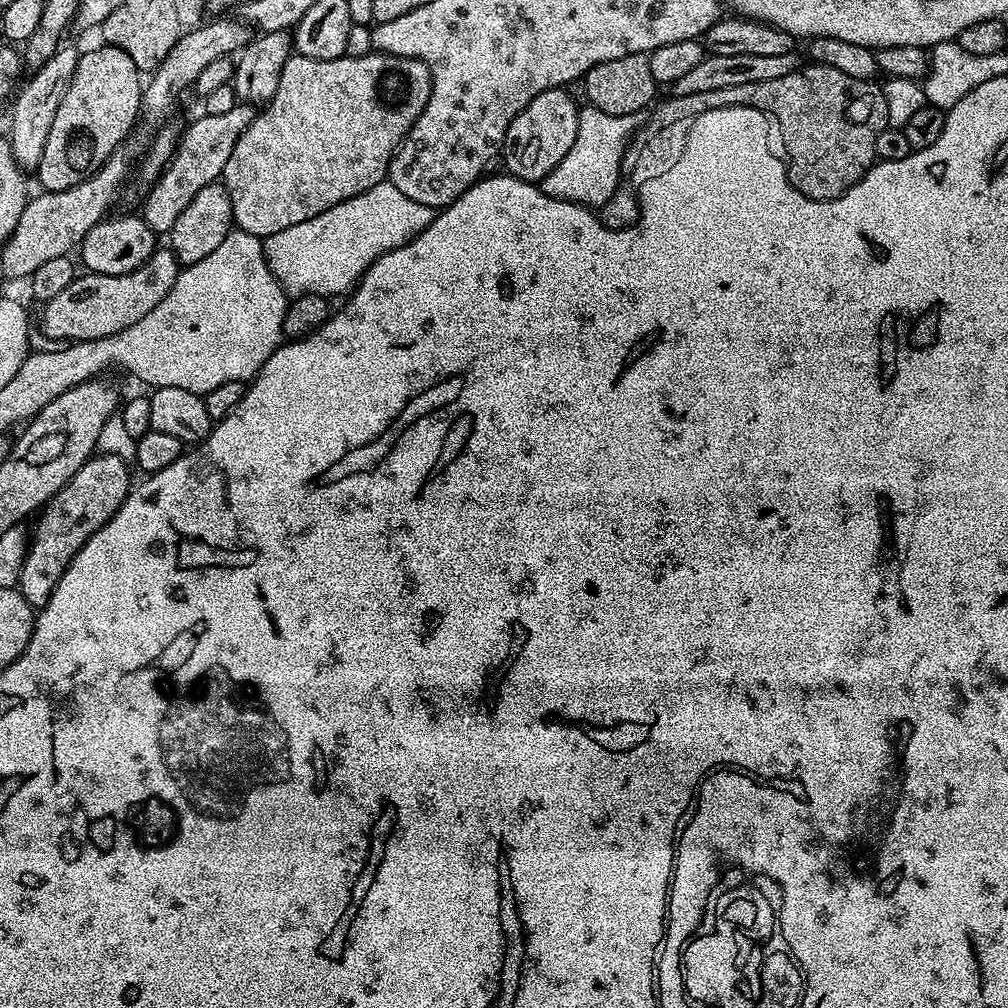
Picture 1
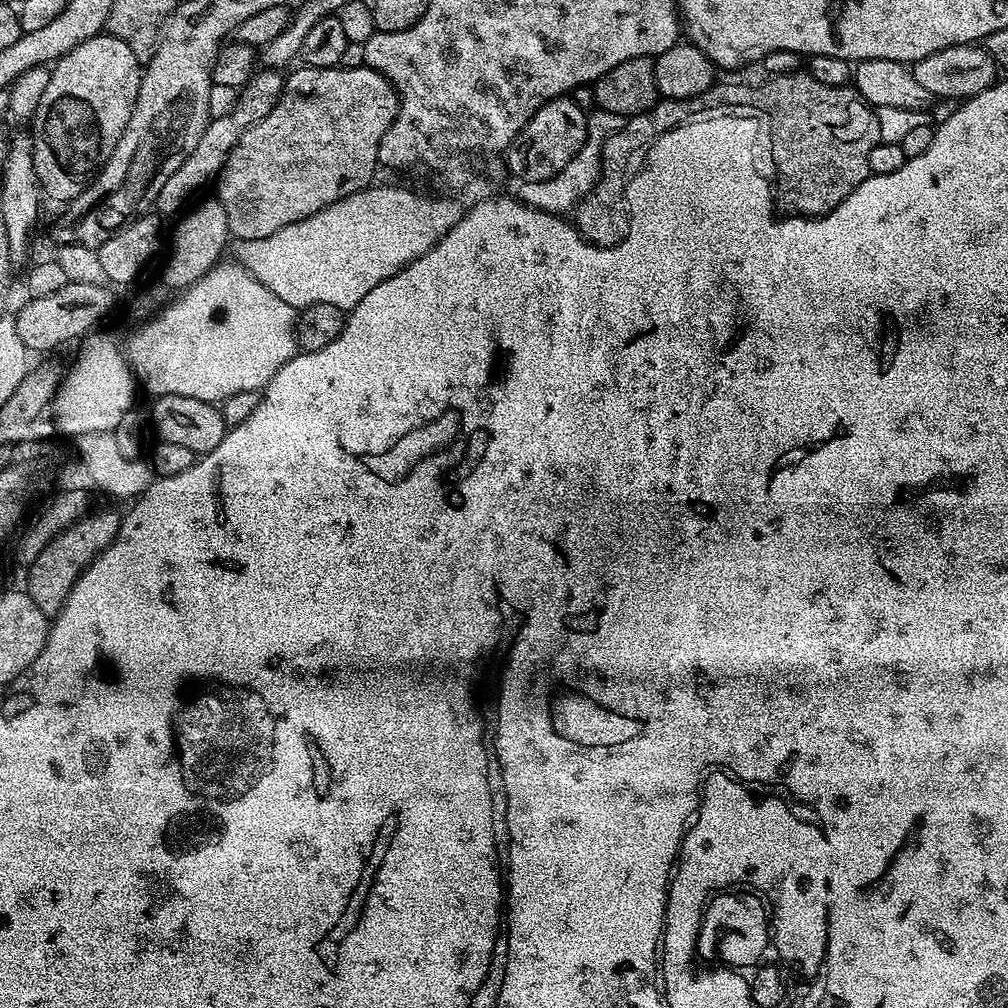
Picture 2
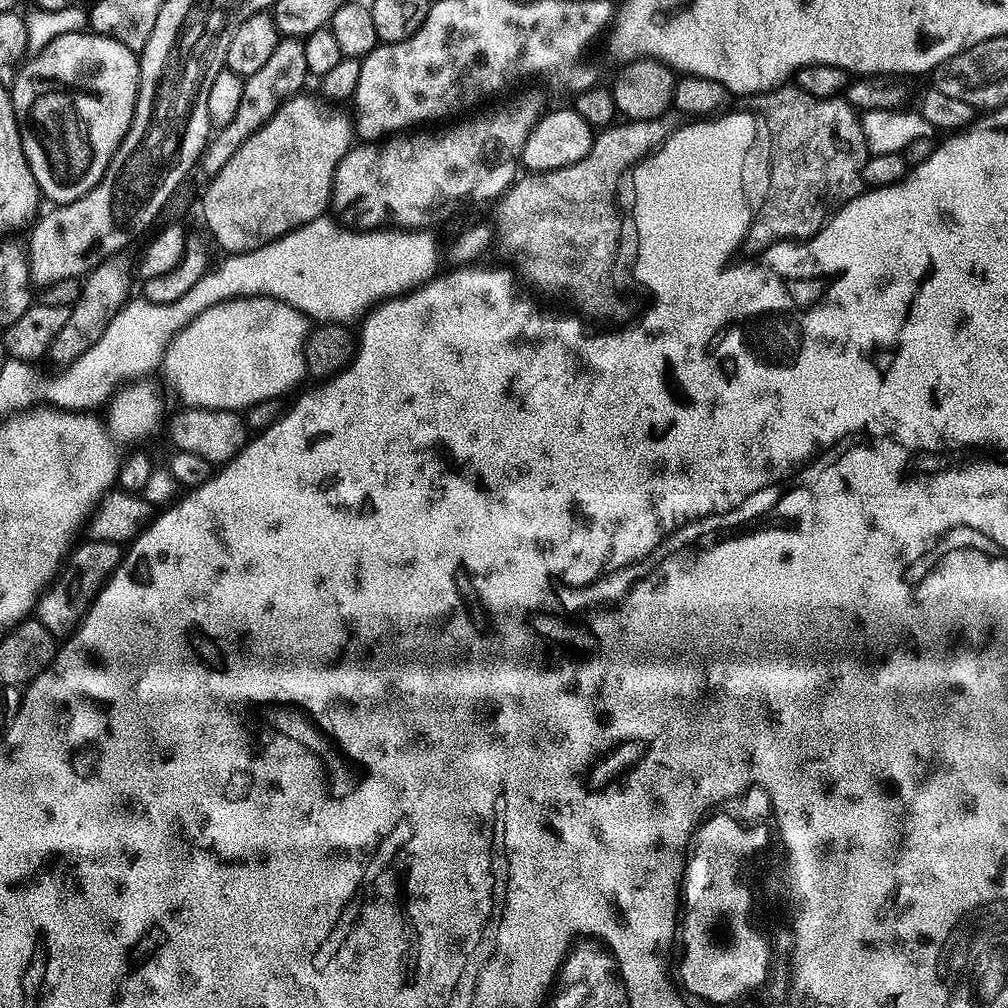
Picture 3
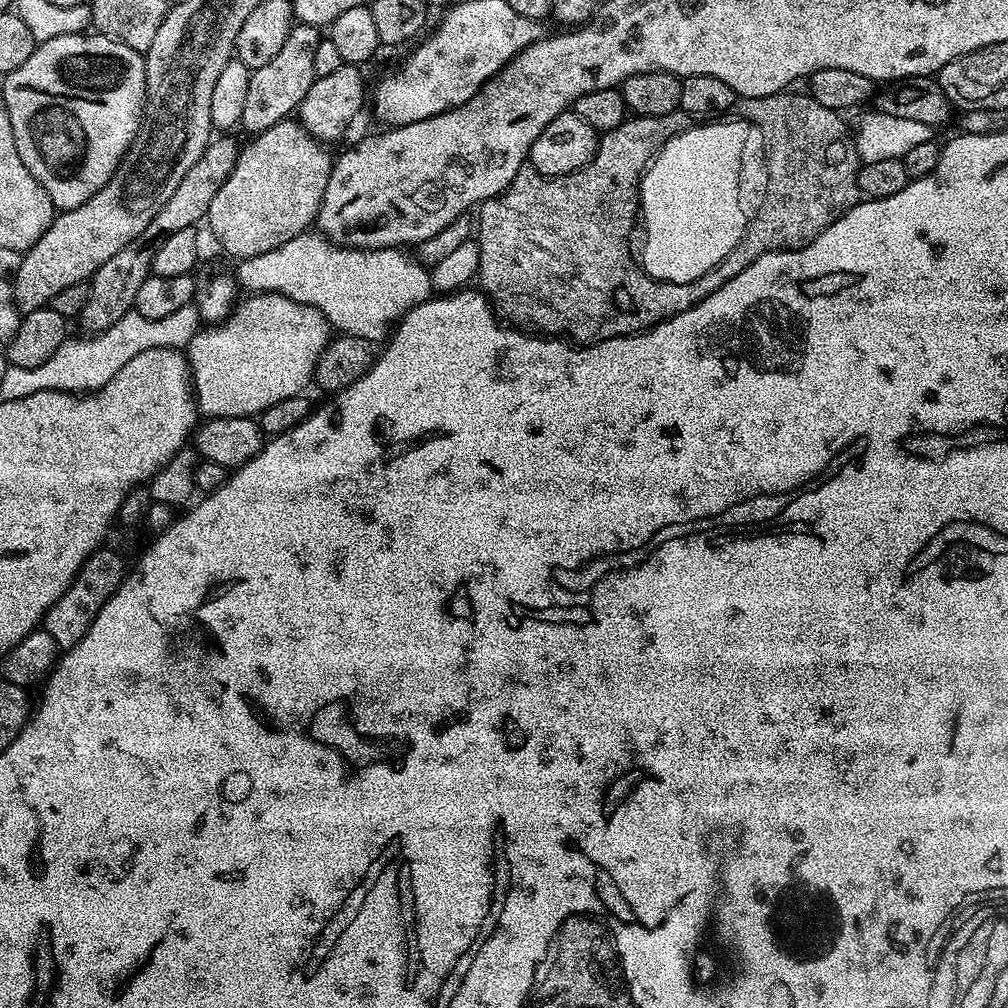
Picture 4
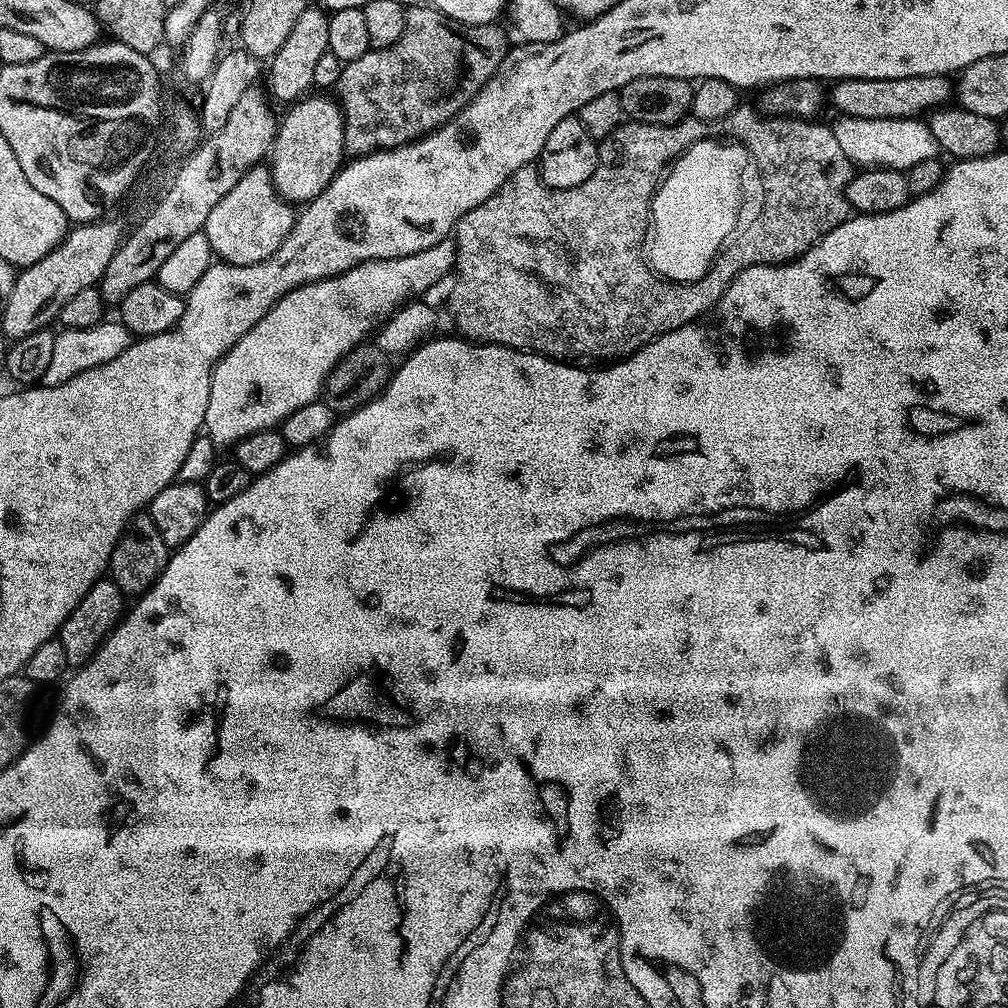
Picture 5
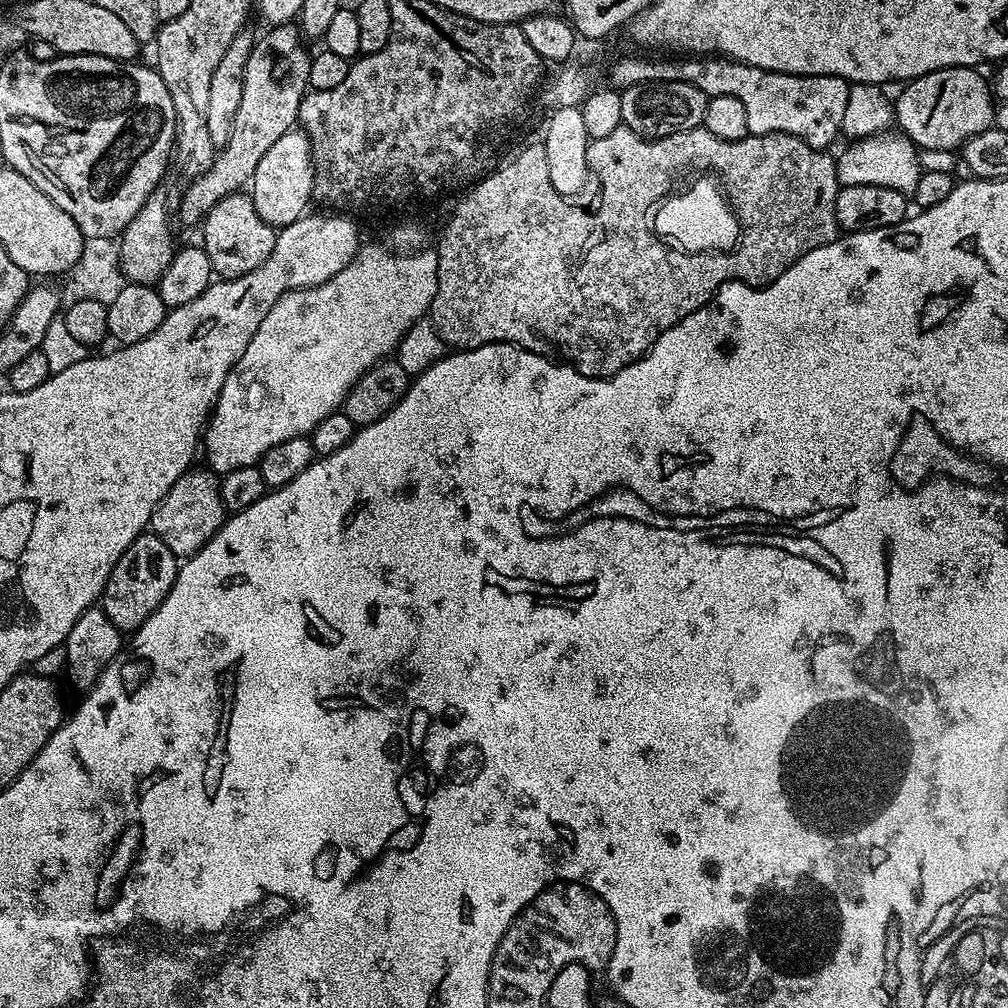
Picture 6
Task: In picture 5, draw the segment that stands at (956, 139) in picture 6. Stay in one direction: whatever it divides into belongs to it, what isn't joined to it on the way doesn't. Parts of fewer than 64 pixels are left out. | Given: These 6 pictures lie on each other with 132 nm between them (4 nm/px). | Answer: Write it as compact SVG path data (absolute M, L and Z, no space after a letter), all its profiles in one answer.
M911 76L910 78L886 78L885 80L837 81L830 90L830 100L845 116L858 118L902 118L915 120L945 107L953 99L954 84L948 76Z

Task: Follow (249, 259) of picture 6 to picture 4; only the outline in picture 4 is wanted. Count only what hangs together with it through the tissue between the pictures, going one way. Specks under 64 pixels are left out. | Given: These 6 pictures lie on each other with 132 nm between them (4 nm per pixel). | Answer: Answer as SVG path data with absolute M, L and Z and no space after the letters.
M292 118L279 120L270 130L255 133L247 145L241 147L240 157L232 173L222 182L214 202L210 202L206 224L212 227L212 236L237 261L266 254L295 236L303 236L313 227L320 204L326 194L326 182L332 173L333 157L323 152L321 145L309 136L301 125Z

